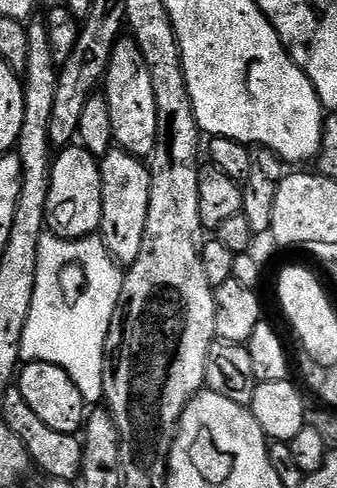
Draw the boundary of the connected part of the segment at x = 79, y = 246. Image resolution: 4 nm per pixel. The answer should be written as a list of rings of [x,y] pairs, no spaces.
[[[52,234],[42,236],[39,242],[39,270],[35,278],[35,298],[31,298],[31,314],[23,330],[21,359],[25,362],[42,360],[67,370],[71,382],[79,386],[79,394],[83,394],[86,405],[89,406],[100,405],[105,398],[103,390],[105,343],[124,281],[121,265],[105,249],[105,243],[100,238],[61,240]]]

